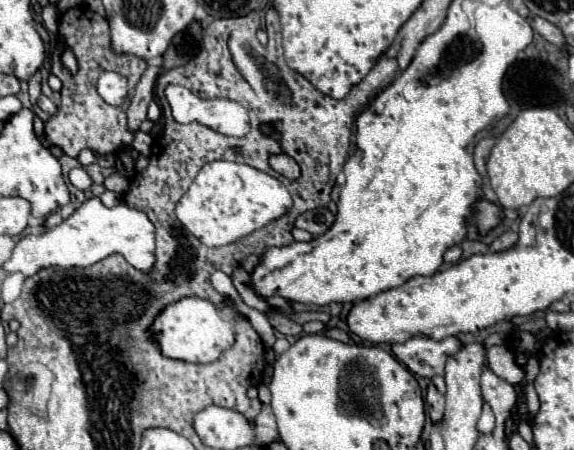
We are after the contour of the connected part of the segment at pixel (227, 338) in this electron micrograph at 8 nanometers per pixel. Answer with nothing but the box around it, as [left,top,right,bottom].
[154,298,234,362]

